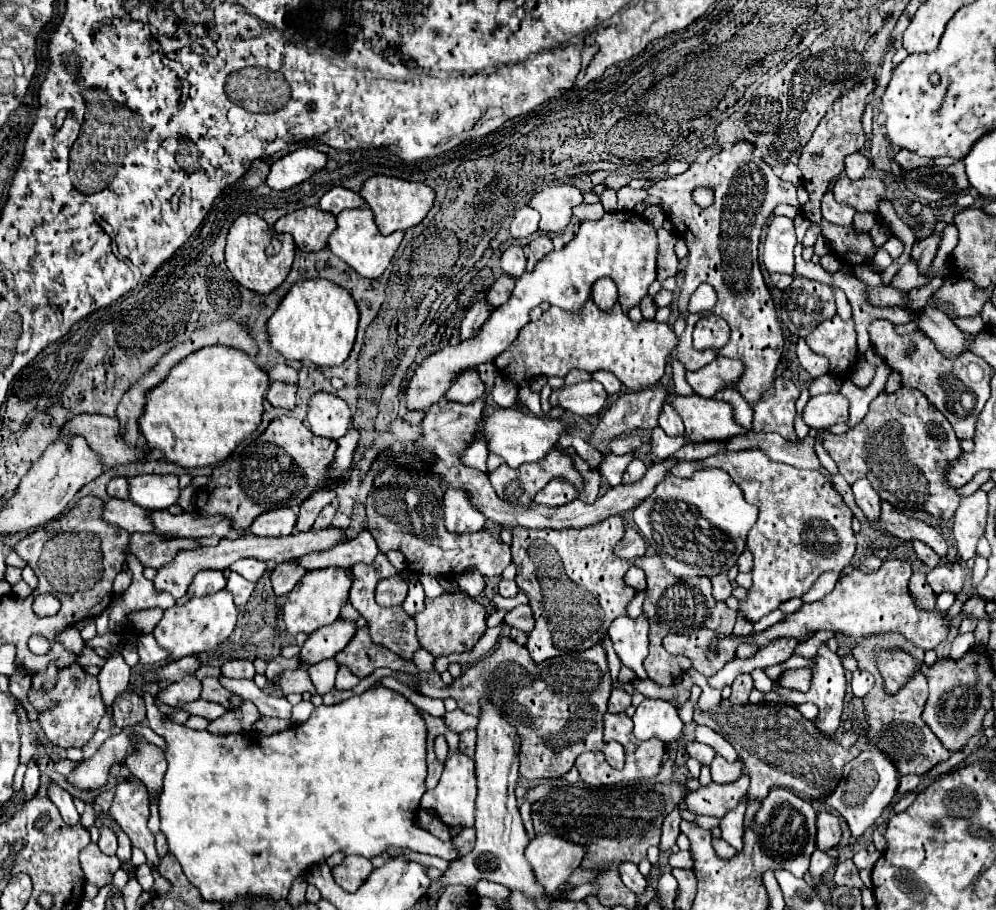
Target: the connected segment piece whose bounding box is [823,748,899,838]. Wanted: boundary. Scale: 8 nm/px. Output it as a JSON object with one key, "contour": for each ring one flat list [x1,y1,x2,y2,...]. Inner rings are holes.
{"contour":[[871,748,871,750,863,750,855,760,851,760,845,766,843,774,845,774,843,780,839,782,835,792,823,800,823,804,835,808,847,820,853,836,859,838,881,816,883,808,891,804,899,786,899,772,893,760,885,752]]}

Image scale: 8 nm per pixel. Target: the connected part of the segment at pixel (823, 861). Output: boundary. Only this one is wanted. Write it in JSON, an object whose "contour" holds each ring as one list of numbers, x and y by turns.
{"contour":[[815,850,815,854,811,856,811,866,809,866,809,874,813,878,813,886,819,888,821,884,821,876,827,872,827,868,833,864,829,854,823,854,821,850]]}

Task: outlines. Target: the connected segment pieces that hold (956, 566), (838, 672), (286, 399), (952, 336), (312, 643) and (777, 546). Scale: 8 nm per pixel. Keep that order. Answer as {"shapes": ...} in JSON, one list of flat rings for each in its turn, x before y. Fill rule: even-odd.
{"shapes":[[[953,562,951,564,953,566,953,570,949,568,949,566,937,566,935,570,931,570,929,572,929,584,931,584,931,588,937,592,937,594,941,594,943,590,951,590,951,592,959,592,963,586,965,586,965,580,967,580,967,572,965,572,965,568,961,566,961,562]],[[821,644,821,648,817,650,817,656,813,658,813,666,811,666,811,686,807,692,799,692,799,690,791,690,791,688,783,688,777,682,773,682,773,690,765,694,767,702,773,704,791,704,791,706,799,706,803,702,813,702,819,708,819,716,813,722,815,726,819,726,819,730,823,730,825,734,835,734,839,724,841,724,841,712,843,712,843,698,845,698,845,670,841,666,841,658,831,652,825,644]],[[271,382,269,390,267,390,267,400,275,408,293,410,295,408,295,392,297,392,297,386,287,386,283,382]],[[925,308,921,318,915,320,917,326,931,338,935,348,947,356,947,358,957,358,963,352,969,350,969,344,973,342,971,334,961,332,955,322,941,310,935,308]],[[337,618,333,624,321,626,319,630,311,632,307,642,303,644,299,652,301,662,313,664,313,662,321,662,327,658,335,658,335,654,341,652,349,644,355,632,357,632,355,622,345,620,345,618]],[[759,448,739,450,739,452,723,452,713,454,703,460,681,460,671,468,673,476,691,476,695,470,717,466,725,470,733,482,743,490,745,500,755,504,759,508,759,518,755,522,755,528,747,534,747,548,753,552,753,586,747,592,747,598,739,602,739,608,743,612,743,618,751,618,753,622,761,620,765,614,779,608,779,604,803,596,809,592,809,588,815,584,815,580,825,570,845,570,855,554,855,534,851,530,851,510,843,504,843,498,835,494,827,478,823,478,819,472,807,472,807,470,795,470,793,466,779,464,769,460,769,456]]]}

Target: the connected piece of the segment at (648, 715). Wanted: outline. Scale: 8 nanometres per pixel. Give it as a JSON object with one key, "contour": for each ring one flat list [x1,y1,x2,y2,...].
{"contour":[[645,698,633,716,635,736,639,740,659,738,665,744,673,744,685,738,683,722,677,716,677,708,667,700]]}

